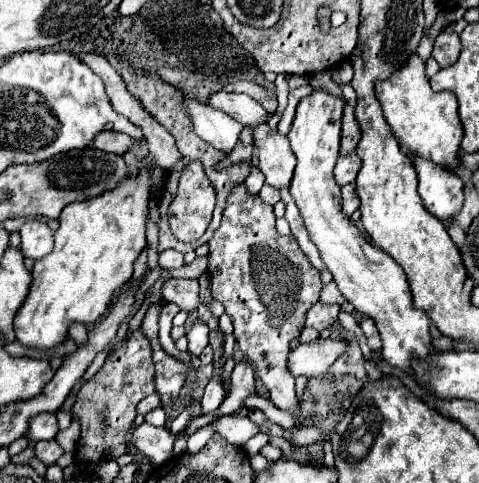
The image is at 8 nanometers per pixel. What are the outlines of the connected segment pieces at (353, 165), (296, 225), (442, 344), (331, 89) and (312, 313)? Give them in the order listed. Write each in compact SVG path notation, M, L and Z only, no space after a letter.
M356 153L346 155L346 157L338 157L338 163L336 163L336 167L334 167L336 183L338 183L340 187L344 187L344 185L348 185L348 183L354 183L358 169L360 169L360 159L356 159Z
M282 187L282 189L278 189L278 191L280 191L282 201L286 203L286 215L284 215L284 217L286 217L288 225L290 225L290 229L292 229L292 235L298 239L298 243L300 243L300 247L304 249L304 253L308 255L310 263L312 263L318 271L326 271L326 265L324 265L324 261L320 259L320 253L318 253L316 245L312 243L312 239L310 239L306 227L304 227L302 215L300 215L300 211L298 211L298 207L296 207L296 203L294 203L290 191L288 191L288 187Z
M434 325L430 327L430 335L432 335L432 345L438 349L438 351L450 351L454 349L454 341L450 337L444 337Z
M318 71L318 73L310 75L310 85L312 85L314 89L324 87L324 89L328 89L328 93L332 93L332 95L336 95L336 97L342 97L340 87L338 87L338 85L332 81L332 77L330 77L330 71Z
M314 303L310 309L308 309L308 315L306 315L306 325L316 329L316 331L324 331L328 327L332 327L332 323L336 321L338 317L338 311L340 307L338 305L326 305L326 303Z

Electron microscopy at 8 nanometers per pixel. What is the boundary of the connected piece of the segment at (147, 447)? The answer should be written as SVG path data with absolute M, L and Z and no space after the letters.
M142 423L132 433L132 445L136 451L146 455L154 465L166 463L170 459L172 447L174 447L176 435L172 435L164 427L152 427L148 423Z

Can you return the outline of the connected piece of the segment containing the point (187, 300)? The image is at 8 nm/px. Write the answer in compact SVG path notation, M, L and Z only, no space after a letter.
M168 279L162 287L166 303L176 303L182 311L192 313L198 309L198 281L196 279Z

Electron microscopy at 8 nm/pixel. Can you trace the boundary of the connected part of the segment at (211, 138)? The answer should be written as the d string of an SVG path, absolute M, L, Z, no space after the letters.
M186 101L186 109L200 139L204 139L226 155L234 151L236 143L240 141L240 131L244 129L242 123L238 123L230 115L224 115L224 111L208 107L200 101Z

